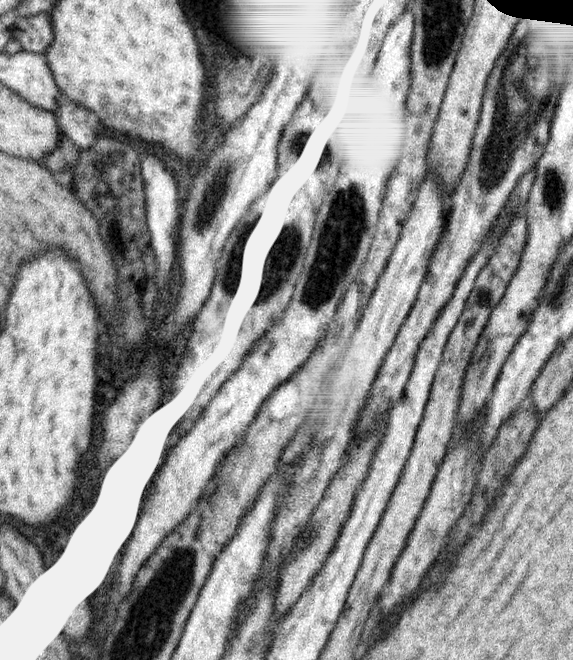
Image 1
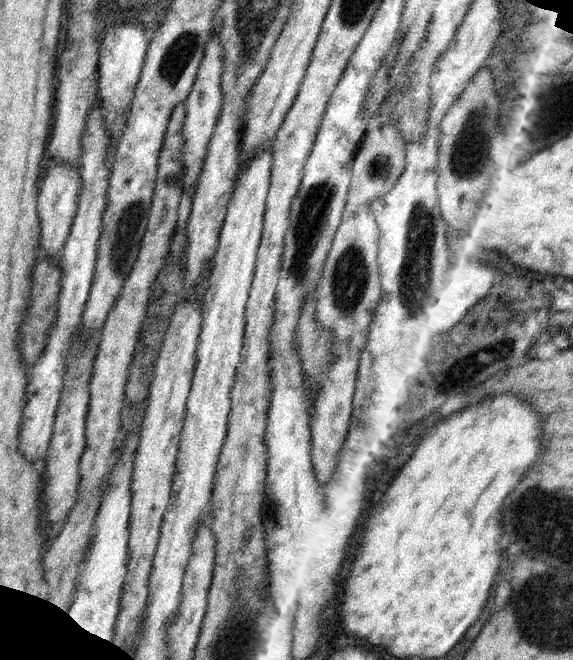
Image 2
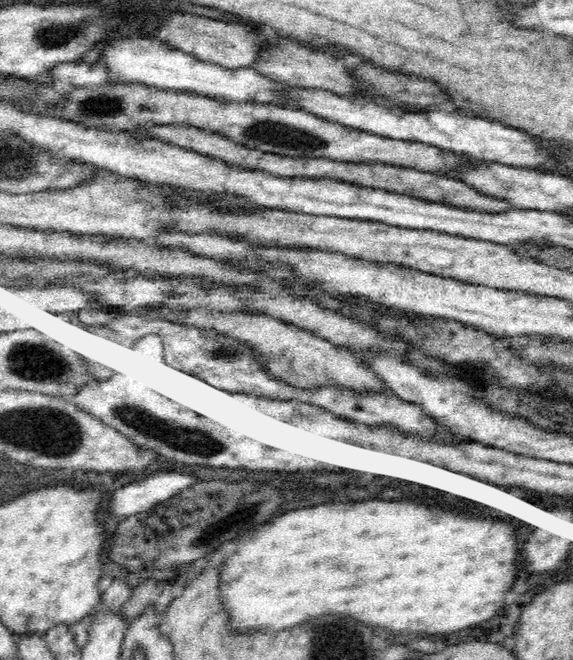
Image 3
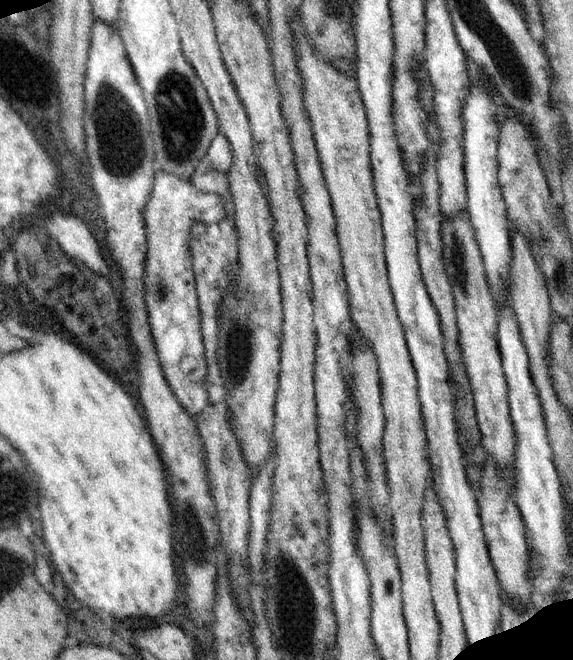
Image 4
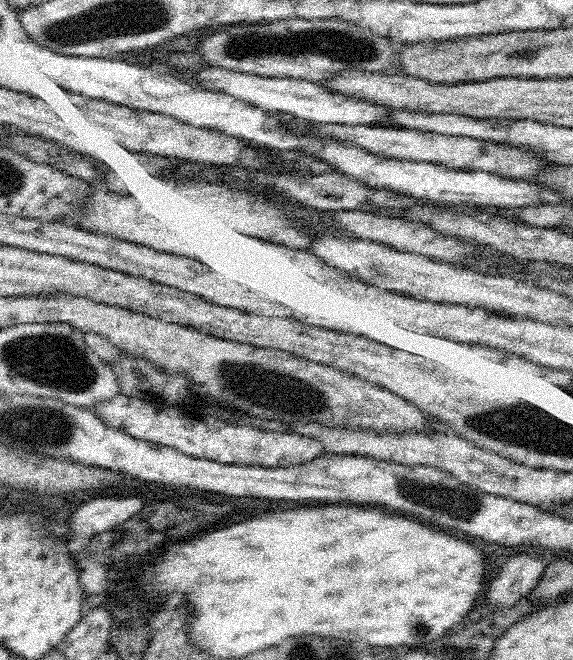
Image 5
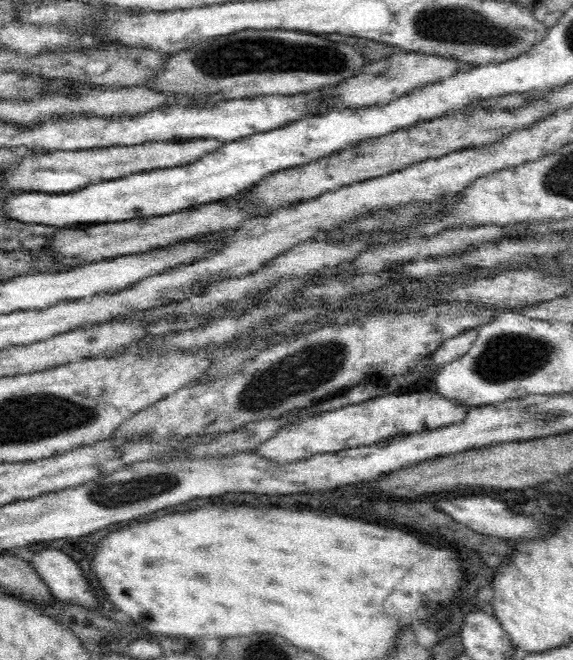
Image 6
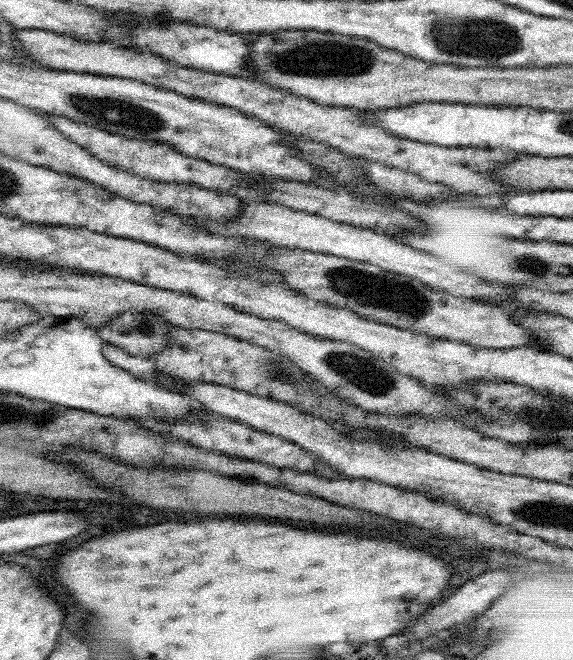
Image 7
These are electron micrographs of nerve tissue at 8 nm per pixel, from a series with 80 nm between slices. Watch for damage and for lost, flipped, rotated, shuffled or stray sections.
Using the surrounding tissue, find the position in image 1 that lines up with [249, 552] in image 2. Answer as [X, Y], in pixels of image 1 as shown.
[188, 541]

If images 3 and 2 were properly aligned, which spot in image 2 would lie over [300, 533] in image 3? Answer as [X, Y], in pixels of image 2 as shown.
[453, 435]

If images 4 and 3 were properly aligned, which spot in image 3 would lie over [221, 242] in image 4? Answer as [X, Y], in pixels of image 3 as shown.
[185, 350]

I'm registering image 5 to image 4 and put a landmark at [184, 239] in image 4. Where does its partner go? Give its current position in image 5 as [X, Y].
[156, 407]

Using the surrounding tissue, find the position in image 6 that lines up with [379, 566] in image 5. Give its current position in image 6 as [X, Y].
[186, 555]

